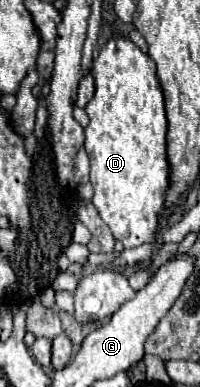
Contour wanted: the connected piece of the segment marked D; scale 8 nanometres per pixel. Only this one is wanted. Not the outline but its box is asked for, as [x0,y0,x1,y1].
[84,36,168,248]

